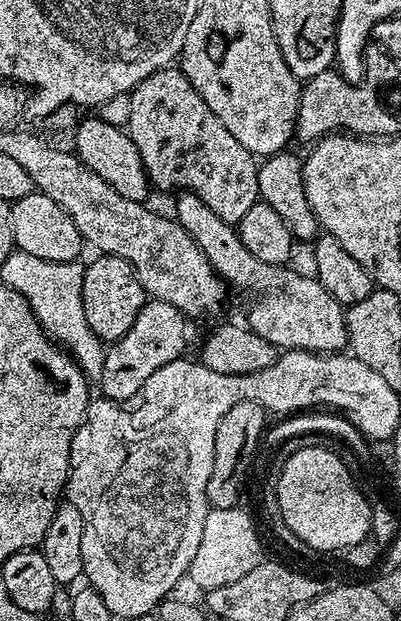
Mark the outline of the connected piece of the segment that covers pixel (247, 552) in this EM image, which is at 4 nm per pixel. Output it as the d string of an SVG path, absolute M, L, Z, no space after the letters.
M243 507L212 508L206 514L206 526L202 526L202 542L198 542L198 554L194 554L194 562L190 562L187 579L193 580L205 593L214 590L218 586L226 586L229 582L238 582L238 578L250 574L254 566L265 559L266 552L260 545L260 536L256 533L256 524L248 512L243 512Z

